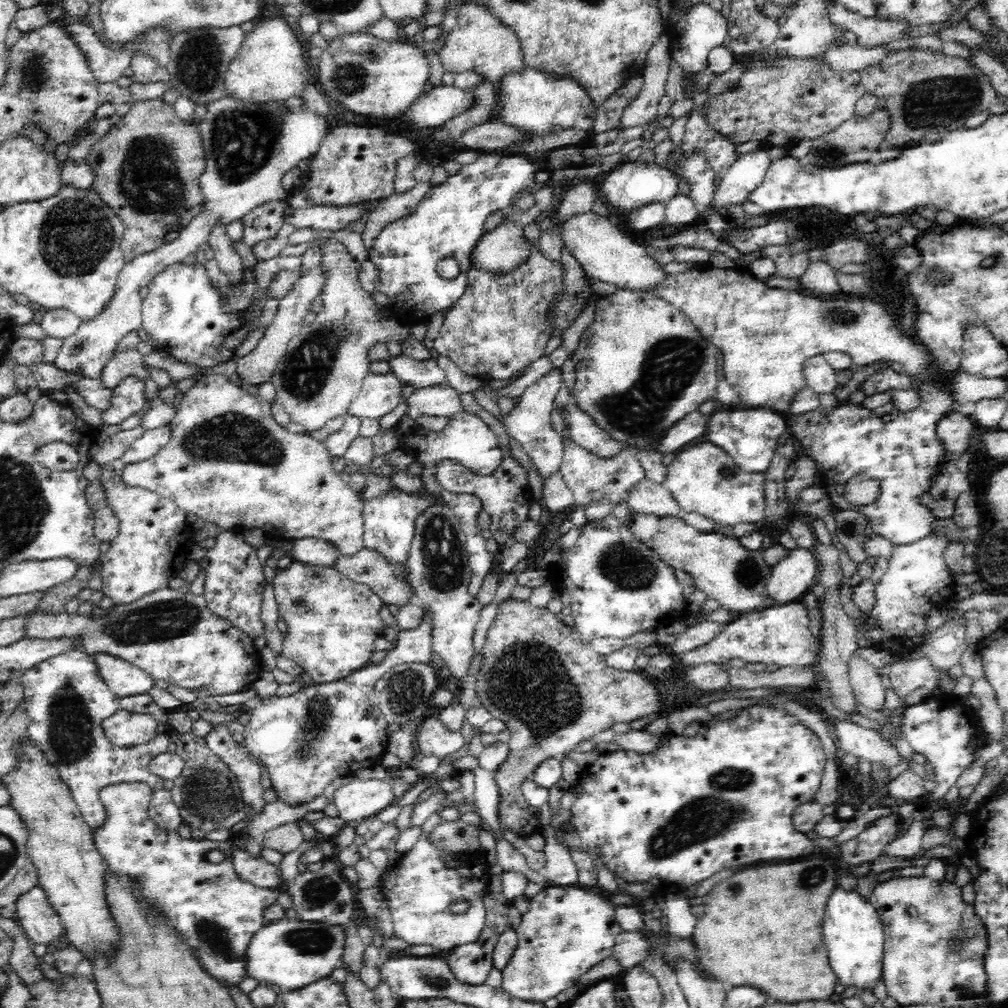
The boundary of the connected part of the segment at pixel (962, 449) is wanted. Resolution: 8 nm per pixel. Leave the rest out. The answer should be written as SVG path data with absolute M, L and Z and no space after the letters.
M956 409L939 420L937 433L948 453L959 460L968 451L977 427L970 414Z

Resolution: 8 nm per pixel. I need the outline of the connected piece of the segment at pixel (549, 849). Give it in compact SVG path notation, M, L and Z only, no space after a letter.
M548 804L538 807L540 810L541 834L545 840L543 848L546 864L541 872L546 876L549 884L567 887L577 884L578 867L571 854L564 847L559 846L556 840L556 829L551 825L553 812Z

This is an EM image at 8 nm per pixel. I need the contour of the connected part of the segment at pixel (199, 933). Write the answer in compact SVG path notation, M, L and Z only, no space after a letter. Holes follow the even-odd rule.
M144 783L116 784L104 789L100 797L108 809L108 820L93 831L96 848L110 869L138 881L138 889L142 891L140 894L142 905L148 909L154 905L154 909L162 911L169 917L169 926L179 930L187 944L190 944L194 950L198 948L196 956L200 956L200 964L204 964L204 968L208 968L208 972L212 972L216 980L227 988L238 987L242 978L245 978L245 970L243 970L245 949L248 948L253 933L266 924L264 910L272 904L277 904L276 900L283 888L255 887L237 878L236 871L233 870L233 850L227 840L214 841L205 837L203 839L190 837L186 840L178 831L172 832L156 826L148 814L152 796L152 788L148 788ZM215 848L225 853L225 858L220 863L210 863L205 858L205 855Z

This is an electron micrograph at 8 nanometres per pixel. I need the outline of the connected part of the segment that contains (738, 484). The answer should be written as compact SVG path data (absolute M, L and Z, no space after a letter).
M704 440L677 454L667 466L664 488L667 488L681 510L696 512L713 520L716 526L734 526L740 523L759 524L764 518L766 503L763 472L746 472L716 444Z

